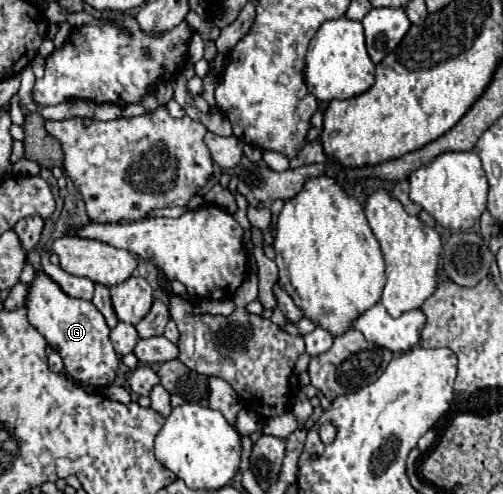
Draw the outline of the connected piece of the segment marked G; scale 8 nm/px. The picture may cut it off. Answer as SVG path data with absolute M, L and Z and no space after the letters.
M39 273L35 277L35 281L31 283L31 293L27 295L27 317L29 323L43 333L43 337L47 339L47 343L63 357L65 363L65 371L79 383L87 383L87 385L111 385L119 367L119 359L113 351L113 345L109 341L109 327L103 319L103 315L99 313L99 309L95 309L95 305L91 301L83 301L83 299L73 299L67 297L59 285L55 285L45 273Z

